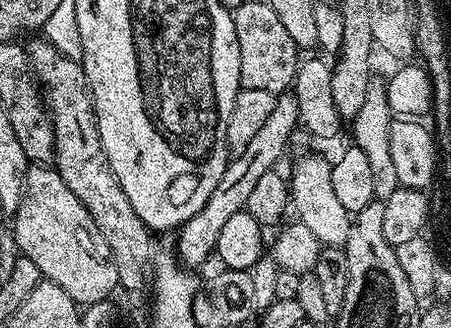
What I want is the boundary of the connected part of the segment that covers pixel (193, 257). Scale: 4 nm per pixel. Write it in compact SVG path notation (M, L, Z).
M284 93L275 100L273 110L265 120L265 125L261 125L259 132L245 145L245 149L240 155L234 156L228 162L225 173L221 181L217 181L217 189L213 189L209 201L188 223L184 223L178 230L179 251L183 254L182 262L188 268L196 269L207 258L215 255L215 246L217 245L217 236L221 234L221 228L224 227L225 221L233 217L233 213L244 210L249 201L249 193L256 187L257 180L265 173L276 170L279 158L287 149L287 141L291 133L300 126L299 114L297 113L297 97L293 93Z

